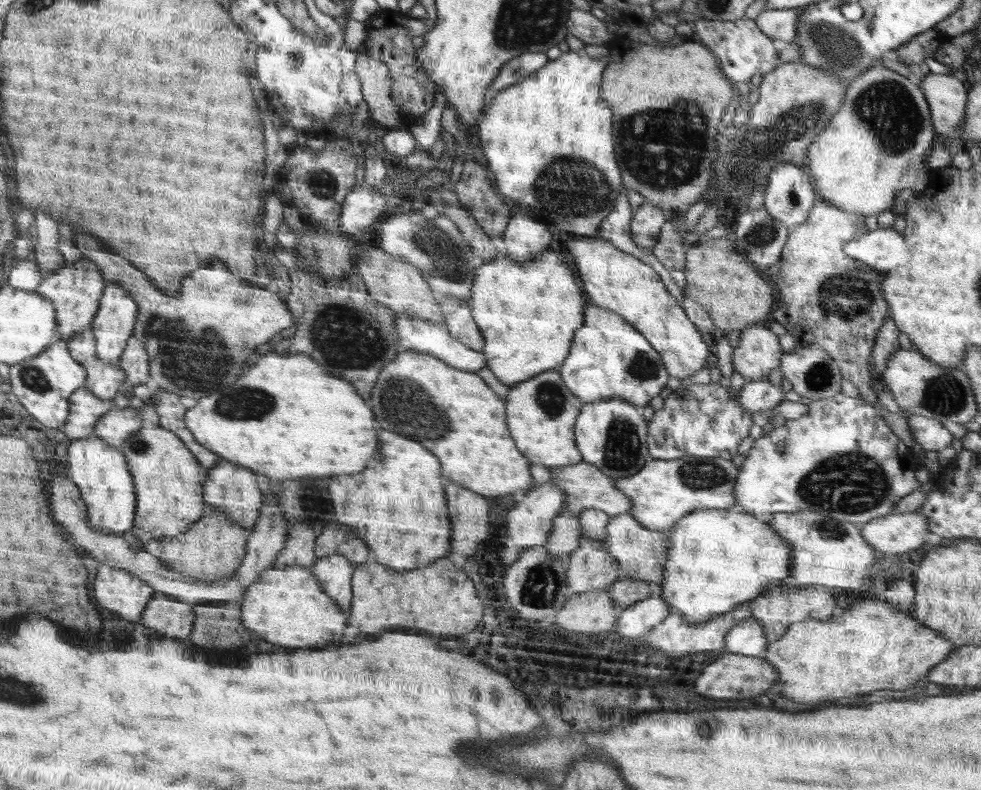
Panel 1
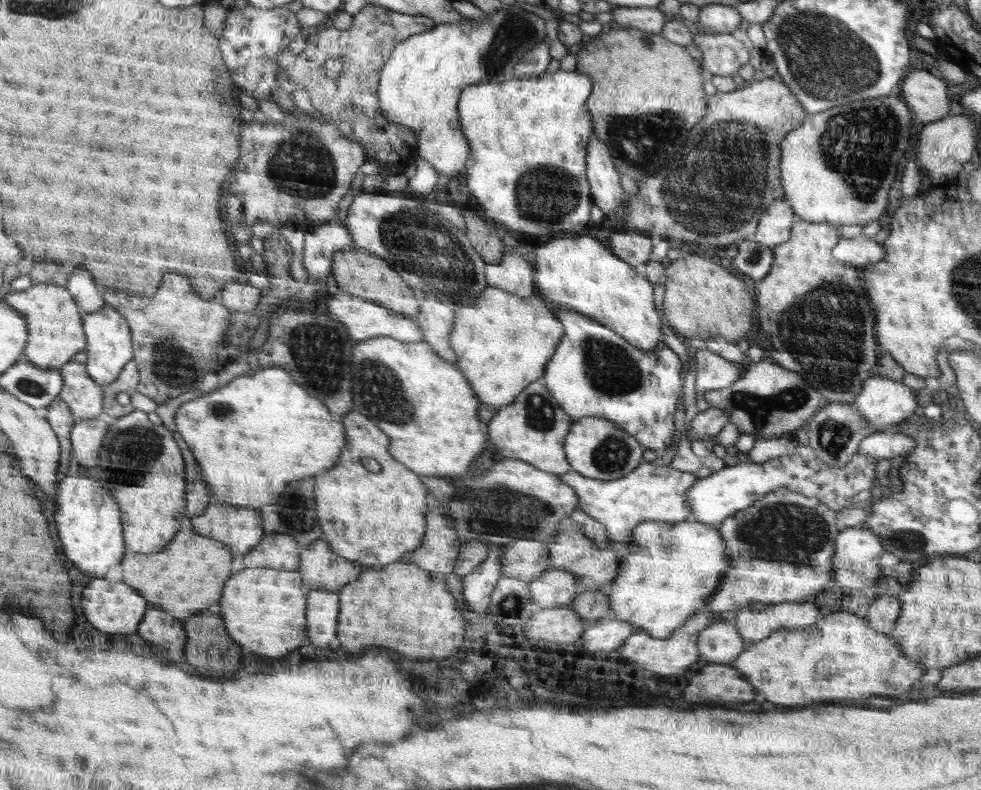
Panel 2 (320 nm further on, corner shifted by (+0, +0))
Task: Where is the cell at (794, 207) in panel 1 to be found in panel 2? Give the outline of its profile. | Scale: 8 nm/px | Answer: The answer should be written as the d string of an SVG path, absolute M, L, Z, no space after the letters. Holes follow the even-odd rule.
M785 197L774 201L765 210L757 226L754 240L762 247L776 247L789 240L792 234L792 220L796 211Z

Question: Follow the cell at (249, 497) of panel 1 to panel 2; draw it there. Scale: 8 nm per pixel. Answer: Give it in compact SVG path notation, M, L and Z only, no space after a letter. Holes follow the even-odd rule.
M227 502L210 503L200 516L193 516L189 520L189 526L197 530L198 534L204 534L218 542L225 543L234 554L248 554L254 546L261 541L267 541L264 517L261 510L251 506L228 505Z

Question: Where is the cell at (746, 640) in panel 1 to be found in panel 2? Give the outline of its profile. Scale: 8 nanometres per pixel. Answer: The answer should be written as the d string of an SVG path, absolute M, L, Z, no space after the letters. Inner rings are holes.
M724 620L710 624L697 636L699 658L709 663L729 664L730 660L734 660L747 646L736 626Z

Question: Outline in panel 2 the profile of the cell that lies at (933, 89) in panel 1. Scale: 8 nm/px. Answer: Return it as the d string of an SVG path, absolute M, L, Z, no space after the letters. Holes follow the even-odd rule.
M926 69L907 71L897 92L909 106L918 125L942 121L951 110L948 81L939 79Z

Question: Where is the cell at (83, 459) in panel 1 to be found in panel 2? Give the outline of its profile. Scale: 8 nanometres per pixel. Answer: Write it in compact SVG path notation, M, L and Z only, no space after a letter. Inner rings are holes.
M74 466L71 473L69 473L63 479L58 480L58 496L56 496L56 506L58 506L58 510L54 512L54 520L56 520L56 528L58 528L58 538L62 538L62 546L64 546L64 554L66 554L66 558L70 558L70 562L78 568L78 570L82 570L82 572L86 572L86 574L92 574L92 576L102 578L106 572L110 574L112 570L118 570L120 572L120 568L116 568L118 564L120 564L123 559L122 556L126 554L125 550L125 539L124 539L124 526L120 524L120 518L122 518L122 510L119 503L112 497L112 493L110 490L103 485L103 483L96 478L92 478L92 476L88 476L88 474L84 474L84 472L78 472L78 468L82 468L79 466Z

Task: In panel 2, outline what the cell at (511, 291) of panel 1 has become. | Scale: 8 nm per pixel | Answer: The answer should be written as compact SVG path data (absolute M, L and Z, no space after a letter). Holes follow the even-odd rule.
M487 286L473 305L459 307L455 314L450 341L452 349L457 353L457 365L463 371L466 380L474 382L473 390L483 404L494 406L498 411L512 404L534 381L539 381L544 374L546 363L554 354L564 329L559 320L538 296L522 298L518 294Z

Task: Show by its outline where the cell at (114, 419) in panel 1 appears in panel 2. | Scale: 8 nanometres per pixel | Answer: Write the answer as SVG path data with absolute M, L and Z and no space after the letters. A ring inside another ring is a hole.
M98 417L76 421L73 424L70 440L74 466L90 468L98 464L109 426Z

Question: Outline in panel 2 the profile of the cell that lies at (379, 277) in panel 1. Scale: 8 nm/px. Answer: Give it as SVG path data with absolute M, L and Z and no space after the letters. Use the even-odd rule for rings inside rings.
M344 250L334 255L332 270L329 280L336 280L339 292L350 292L350 295L357 295L358 297L365 298L366 300L380 303L384 307L389 307L390 310L398 312L402 315L412 317L417 315L421 310L420 300L414 297L414 289L408 285L397 273L396 269L385 259L379 256L368 256L368 262L364 260L364 264L356 262L356 258L352 254L357 251L348 252Z

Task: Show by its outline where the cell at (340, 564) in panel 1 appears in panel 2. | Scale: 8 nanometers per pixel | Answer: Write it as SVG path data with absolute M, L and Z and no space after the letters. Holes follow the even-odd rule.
M324 589L310 590L310 642L314 646L326 646L336 636L338 618L338 594Z

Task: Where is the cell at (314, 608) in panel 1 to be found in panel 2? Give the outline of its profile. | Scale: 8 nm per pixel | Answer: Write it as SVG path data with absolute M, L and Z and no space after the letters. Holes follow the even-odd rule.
M270 567L245 568L229 578L220 602L225 626L244 648L264 656L284 656L298 648L306 640L306 596L302 592L302 575L297 571L272 569Z

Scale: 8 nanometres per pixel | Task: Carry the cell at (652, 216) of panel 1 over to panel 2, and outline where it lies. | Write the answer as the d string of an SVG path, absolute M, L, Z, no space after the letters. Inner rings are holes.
M616 230L607 241L610 251L622 260L639 267L640 264L648 262L652 242L650 242L650 235L645 232Z

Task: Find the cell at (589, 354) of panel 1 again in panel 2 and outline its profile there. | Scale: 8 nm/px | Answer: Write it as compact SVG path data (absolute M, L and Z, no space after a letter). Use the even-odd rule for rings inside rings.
M568 308L554 309L556 320L564 329L554 354L546 363L544 374L540 380L553 392L553 397L561 403L562 410L574 421L582 417L600 417L616 422L628 434L632 434L642 446L648 450L668 448L674 432L674 412L678 404L683 402L682 366L678 356L662 343L656 349L642 350L634 346L617 331L610 330L597 319L588 318L584 314Z

